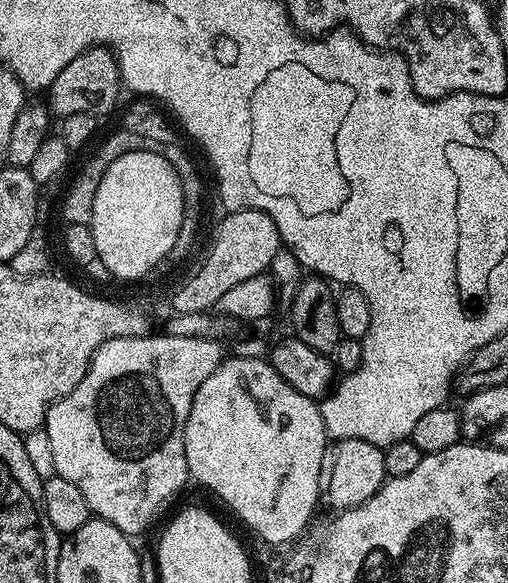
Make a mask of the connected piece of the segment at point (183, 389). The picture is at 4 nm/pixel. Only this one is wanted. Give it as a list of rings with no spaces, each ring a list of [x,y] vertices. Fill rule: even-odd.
[[[153,335],[117,336],[113,340],[108,340],[103,346],[99,346],[93,361],[89,364],[89,369],[85,372],[83,382],[79,382],[79,386],[75,386],[71,394],[50,404],[43,425],[47,438],[51,438],[51,458],[55,458],[56,475],[67,478],[75,482],[75,486],[79,486],[79,491],[83,493],[83,498],[87,498],[87,506],[94,517],[111,522],[130,538],[136,538],[152,522],[153,515],[184,486],[185,480],[190,479],[189,463],[185,457],[185,423],[199,386],[207,382],[207,378],[221,365],[223,359],[222,353],[217,353],[217,344],[213,340],[205,340],[200,344],[197,340],[172,340],[169,336]]]

